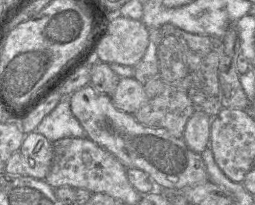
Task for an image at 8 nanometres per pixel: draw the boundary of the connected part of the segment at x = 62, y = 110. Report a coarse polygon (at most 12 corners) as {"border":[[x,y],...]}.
{"border":[[69,98],[61,102],[35,130],[51,143],[84,138]]}

